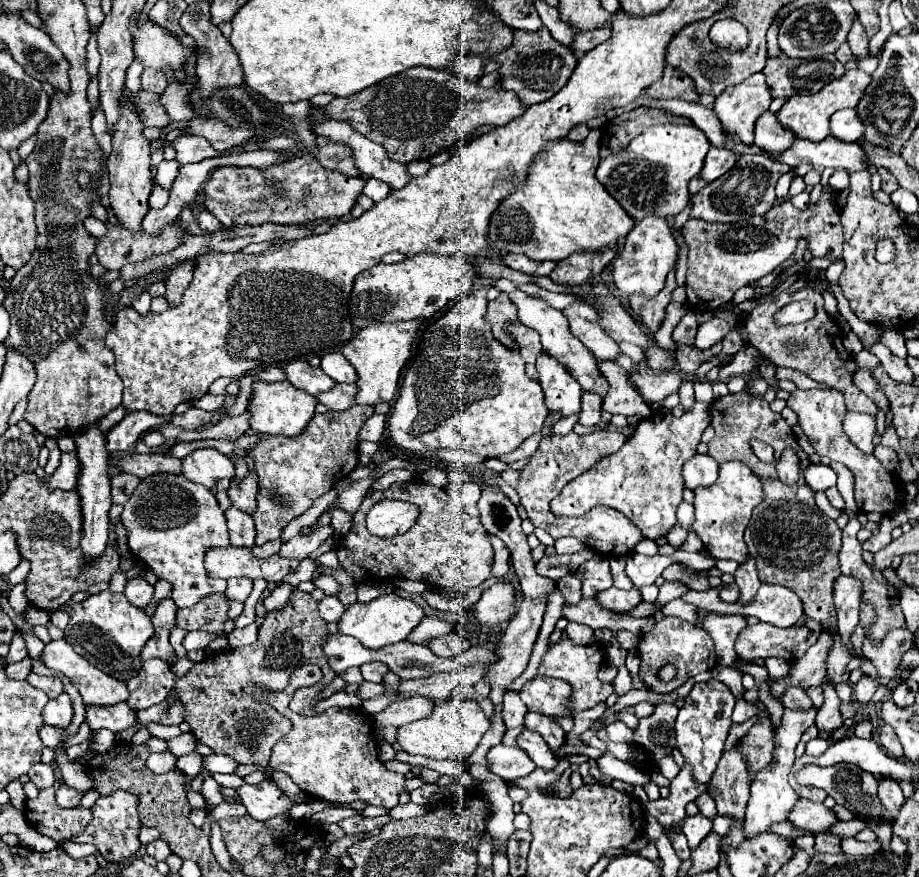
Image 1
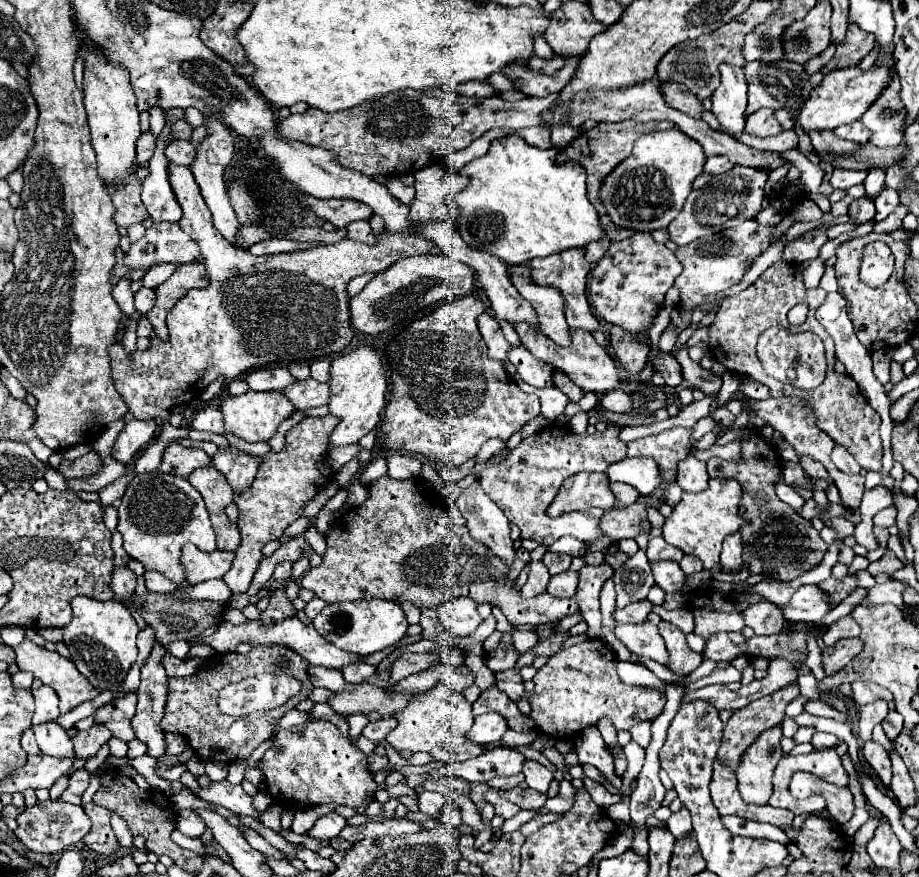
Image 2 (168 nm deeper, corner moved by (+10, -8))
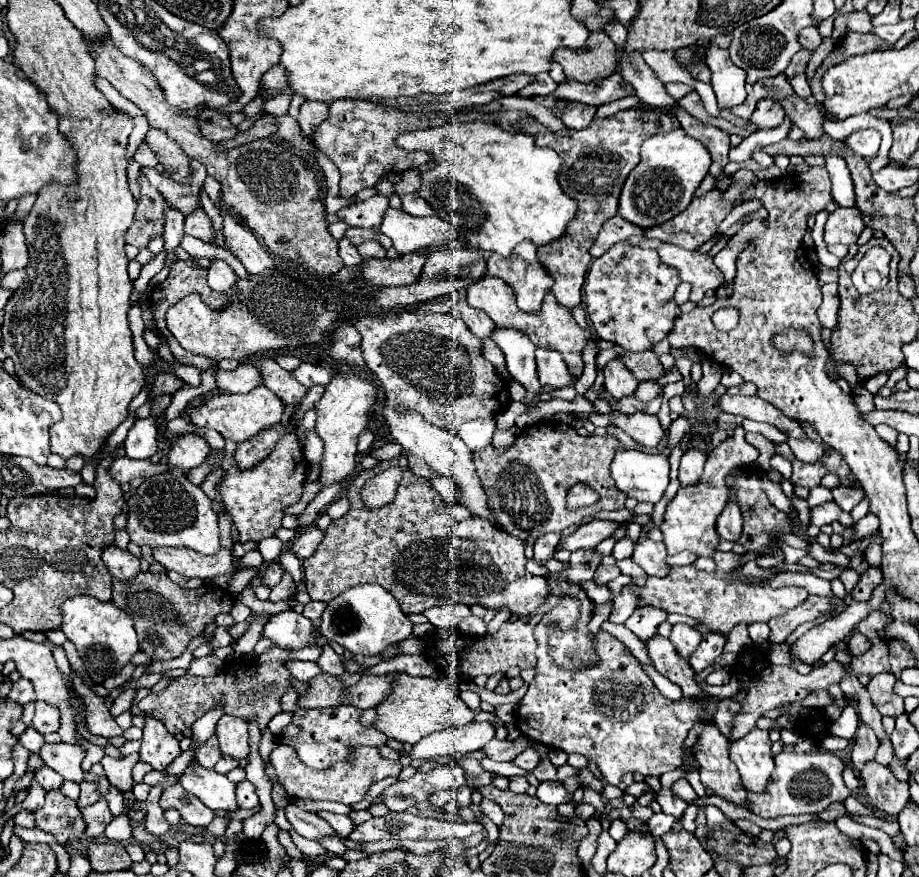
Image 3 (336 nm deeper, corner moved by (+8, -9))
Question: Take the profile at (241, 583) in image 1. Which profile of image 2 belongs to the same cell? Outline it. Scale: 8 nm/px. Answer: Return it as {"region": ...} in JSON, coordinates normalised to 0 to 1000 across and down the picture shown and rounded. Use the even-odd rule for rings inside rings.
{"region":[[[357,472],[350,477],[333,477],[313,490],[309,513],[285,520],[276,550],[255,566],[255,575],[261,586],[259,604],[263,618],[257,627],[250,652],[244,655],[244,664],[255,677],[270,673],[274,657],[281,650],[281,641],[285,639],[285,623],[294,616],[303,616],[307,607],[326,588],[326,577],[342,568],[342,563],[361,545],[361,536],[355,529],[355,513],[359,511],[359,493],[366,483],[368,477]]]}

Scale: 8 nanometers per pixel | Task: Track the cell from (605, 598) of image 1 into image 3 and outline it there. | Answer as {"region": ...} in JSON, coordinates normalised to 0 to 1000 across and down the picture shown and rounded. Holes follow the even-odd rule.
{"region":[[[694,692],[683,706],[681,706],[681,715],[694,724],[699,731],[701,729],[707,729],[707,724],[714,722],[714,715],[725,708],[725,699],[720,694],[714,694],[714,692]]]}

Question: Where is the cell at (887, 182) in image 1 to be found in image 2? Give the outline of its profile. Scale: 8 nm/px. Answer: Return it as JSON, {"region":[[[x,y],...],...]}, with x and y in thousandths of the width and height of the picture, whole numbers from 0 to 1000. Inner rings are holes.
{"region":[[[936,226],[936,228],[929,228],[925,235],[923,235],[923,249],[925,249],[925,255],[942,255],[949,251],[953,237],[951,237],[951,230],[945,228],[945,226]]]}

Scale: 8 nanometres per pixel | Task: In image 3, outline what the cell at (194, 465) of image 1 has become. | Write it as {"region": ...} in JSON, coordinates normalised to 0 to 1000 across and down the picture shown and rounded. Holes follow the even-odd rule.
{"region":[[[202,494],[194,498],[192,507],[183,517],[183,530],[187,537],[205,539],[207,535],[220,530],[224,519],[226,519],[226,505],[211,494]]]}

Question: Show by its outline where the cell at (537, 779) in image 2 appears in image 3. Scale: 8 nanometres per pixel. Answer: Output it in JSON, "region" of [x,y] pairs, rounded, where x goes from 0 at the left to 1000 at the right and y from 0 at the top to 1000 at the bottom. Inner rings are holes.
{"region":[[[590,891],[585,895],[583,909],[588,909],[588,913],[594,918],[609,918],[609,916],[618,916],[622,911],[622,906],[616,904],[614,895],[607,891]]]}

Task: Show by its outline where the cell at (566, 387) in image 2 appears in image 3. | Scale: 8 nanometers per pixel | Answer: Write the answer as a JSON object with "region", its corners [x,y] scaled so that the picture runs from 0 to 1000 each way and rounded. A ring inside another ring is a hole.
{"region":[[[585,398],[583,414],[585,414],[588,437],[592,441],[618,441],[618,439],[622,439],[625,428],[618,423],[609,403]]]}

